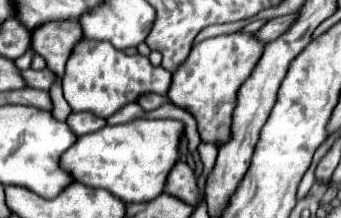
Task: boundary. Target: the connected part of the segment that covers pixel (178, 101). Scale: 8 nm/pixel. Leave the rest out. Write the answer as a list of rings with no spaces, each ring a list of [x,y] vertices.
[[[245,33],[211,37],[195,45],[189,57],[183,61],[183,65],[179,65],[179,69],[173,73],[167,97],[171,99],[171,103],[189,111],[195,117],[203,143],[215,143],[215,141],[225,143],[229,139],[231,113],[235,109],[237,91],[251,75],[255,63],[261,57],[263,47],[265,45],[261,41]]]

